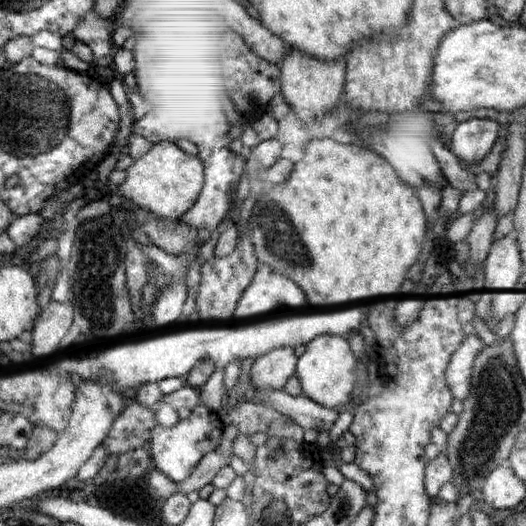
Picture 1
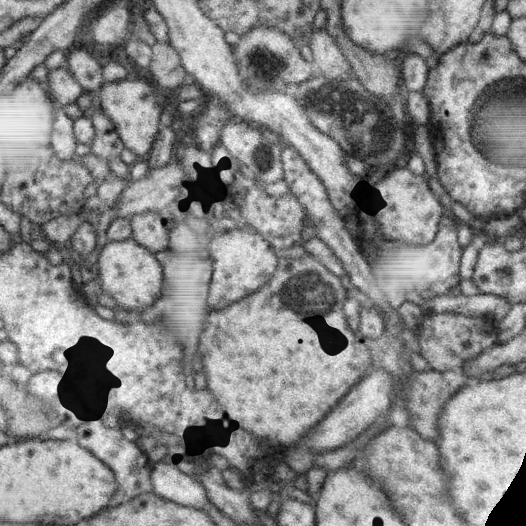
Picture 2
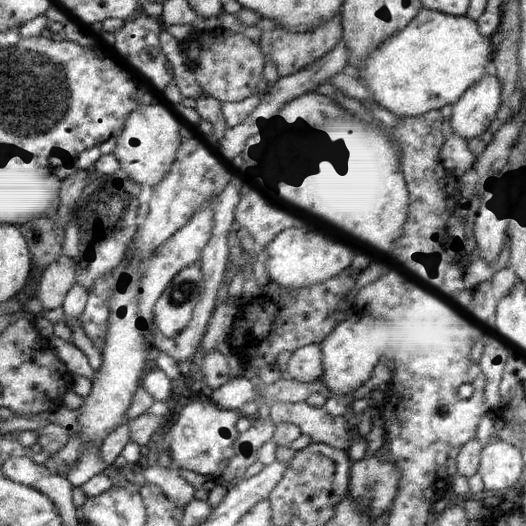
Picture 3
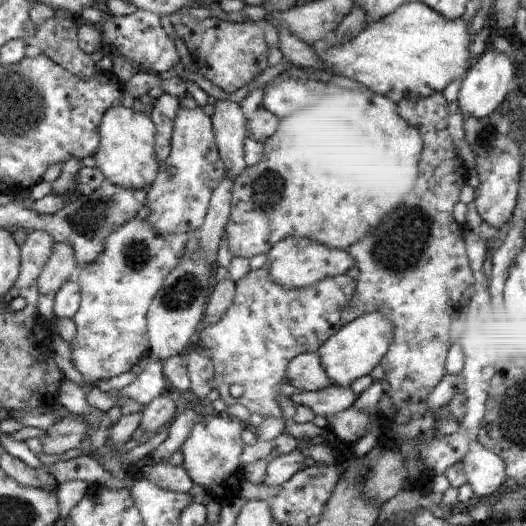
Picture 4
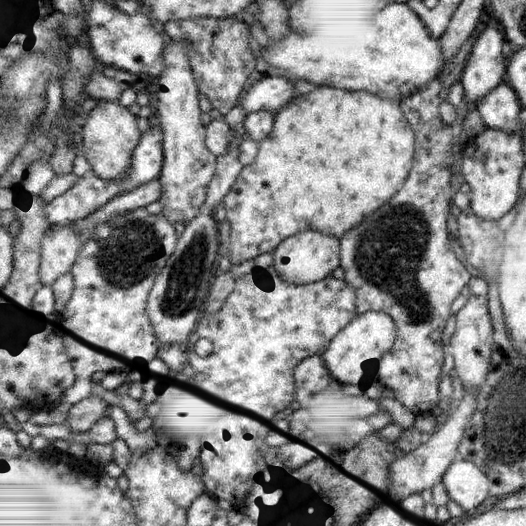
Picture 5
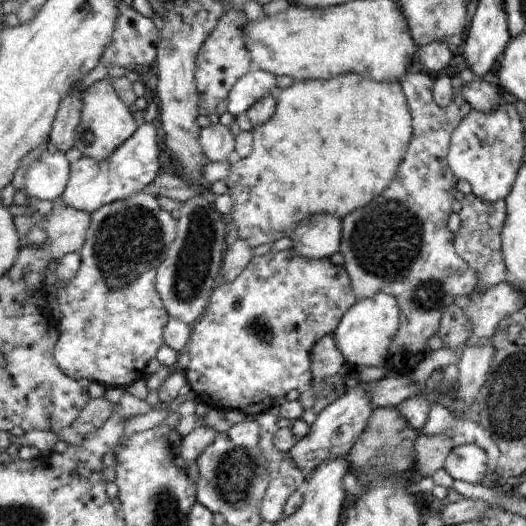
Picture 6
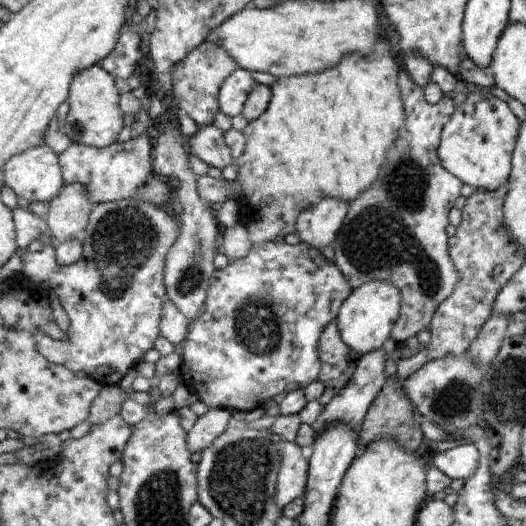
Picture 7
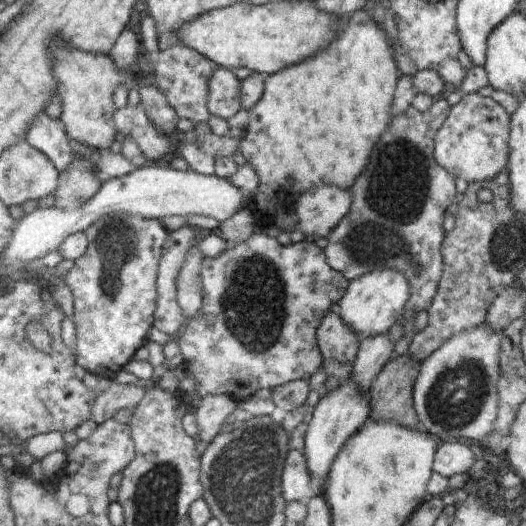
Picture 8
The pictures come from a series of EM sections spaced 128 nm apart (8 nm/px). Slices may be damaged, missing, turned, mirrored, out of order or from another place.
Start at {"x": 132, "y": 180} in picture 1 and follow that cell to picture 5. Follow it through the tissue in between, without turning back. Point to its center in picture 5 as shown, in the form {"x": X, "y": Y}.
{"x": 110, "y": 138}

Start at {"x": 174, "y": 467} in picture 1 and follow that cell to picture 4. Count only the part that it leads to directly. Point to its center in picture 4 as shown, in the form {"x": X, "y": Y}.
{"x": 213, "y": 454}

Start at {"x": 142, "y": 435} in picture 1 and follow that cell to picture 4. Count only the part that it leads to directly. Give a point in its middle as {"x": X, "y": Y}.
{"x": 156, "y": 417}

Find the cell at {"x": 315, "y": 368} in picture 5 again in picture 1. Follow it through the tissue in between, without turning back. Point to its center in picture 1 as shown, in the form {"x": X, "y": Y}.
{"x": 273, "y": 372}

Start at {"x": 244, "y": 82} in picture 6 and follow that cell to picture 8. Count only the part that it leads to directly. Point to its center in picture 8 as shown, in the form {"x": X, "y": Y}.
{"x": 225, "y": 100}

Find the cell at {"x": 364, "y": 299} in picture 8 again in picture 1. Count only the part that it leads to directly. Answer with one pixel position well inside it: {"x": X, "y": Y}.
{"x": 327, "y": 373}

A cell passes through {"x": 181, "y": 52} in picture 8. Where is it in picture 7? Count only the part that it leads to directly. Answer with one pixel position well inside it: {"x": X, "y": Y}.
{"x": 197, "y": 82}

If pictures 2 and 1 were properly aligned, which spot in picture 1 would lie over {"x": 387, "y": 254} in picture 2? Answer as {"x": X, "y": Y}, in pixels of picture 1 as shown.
{"x": 200, "y": 166}

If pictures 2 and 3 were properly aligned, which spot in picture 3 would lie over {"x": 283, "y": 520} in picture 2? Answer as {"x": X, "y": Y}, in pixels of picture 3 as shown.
{"x": 475, "y": 136}

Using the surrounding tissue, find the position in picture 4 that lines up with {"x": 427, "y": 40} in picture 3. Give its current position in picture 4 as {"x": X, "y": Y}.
{"x": 432, "y": 34}

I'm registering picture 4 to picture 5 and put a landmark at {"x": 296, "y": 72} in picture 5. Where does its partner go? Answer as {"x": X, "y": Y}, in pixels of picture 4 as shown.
{"x": 299, "y": 66}

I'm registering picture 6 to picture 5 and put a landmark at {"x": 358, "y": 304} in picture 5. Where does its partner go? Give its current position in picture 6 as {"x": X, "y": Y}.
{"x": 364, "y": 294}

